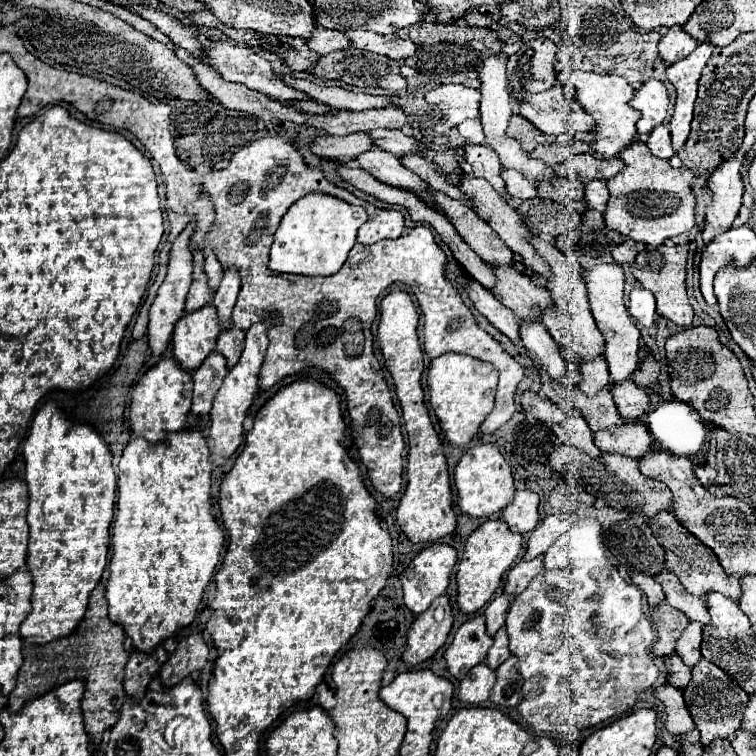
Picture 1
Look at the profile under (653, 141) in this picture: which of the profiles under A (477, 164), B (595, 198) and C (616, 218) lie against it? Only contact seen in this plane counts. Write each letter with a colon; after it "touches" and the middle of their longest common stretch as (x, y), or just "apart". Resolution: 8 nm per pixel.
A: apart
B: apart
C: touches (651, 151)

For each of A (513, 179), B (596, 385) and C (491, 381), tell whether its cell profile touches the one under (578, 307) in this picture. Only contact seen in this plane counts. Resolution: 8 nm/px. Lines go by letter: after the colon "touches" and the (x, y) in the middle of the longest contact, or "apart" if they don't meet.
A: apart
B: touches (591, 360)
C: apart

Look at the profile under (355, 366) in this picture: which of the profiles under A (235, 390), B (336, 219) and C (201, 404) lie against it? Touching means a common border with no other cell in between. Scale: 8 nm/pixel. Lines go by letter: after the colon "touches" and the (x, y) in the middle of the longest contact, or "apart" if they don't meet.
A: touches (243, 344)
B: touches (277, 229)
C: touches (223, 356)

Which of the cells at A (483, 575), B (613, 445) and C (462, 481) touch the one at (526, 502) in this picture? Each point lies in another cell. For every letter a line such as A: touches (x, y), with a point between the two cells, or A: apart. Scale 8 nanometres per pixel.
A: touches (509, 526)
B: apart
C: touches (509, 503)

